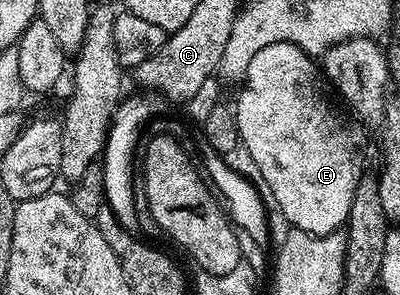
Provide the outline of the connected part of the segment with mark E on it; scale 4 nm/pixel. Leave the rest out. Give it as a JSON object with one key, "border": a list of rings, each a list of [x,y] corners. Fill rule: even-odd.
{"border":[[[273,43],[264,45],[256,57],[252,57],[252,62],[248,65],[248,73],[240,81],[242,87],[238,91],[238,103],[233,104],[234,116],[238,122],[238,138],[241,146],[250,154],[252,161],[256,161],[260,173],[264,173],[264,181],[272,189],[280,209],[284,209],[284,217],[288,217],[291,228],[299,231],[307,231],[309,235],[331,235],[333,231],[339,230],[345,224],[348,213],[352,209],[352,193],[356,193],[358,178],[364,173],[362,167],[362,131],[363,128],[357,122],[349,123],[344,116],[338,115],[334,107],[326,100],[326,95],[322,92],[322,87],[318,84],[320,79],[320,67],[317,62],[304,49],[300,49],[295,43]]]}

